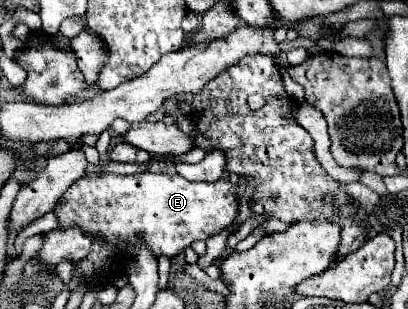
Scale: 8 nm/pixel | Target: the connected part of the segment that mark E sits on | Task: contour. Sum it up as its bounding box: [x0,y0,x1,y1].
[55,173,239,291]

